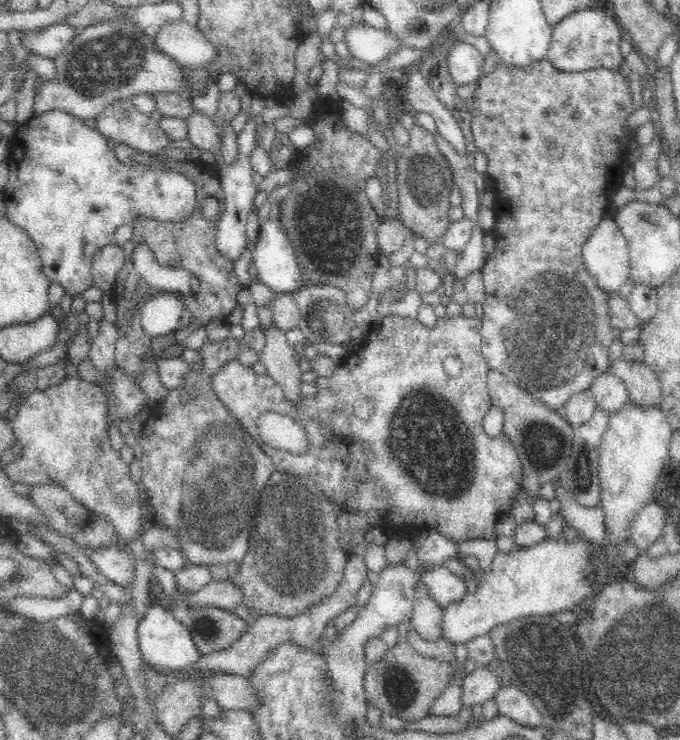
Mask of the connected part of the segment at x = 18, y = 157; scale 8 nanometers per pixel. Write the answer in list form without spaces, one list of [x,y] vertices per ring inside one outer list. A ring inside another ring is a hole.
[[[61,110],[46,112],[37,117],[32,116],[23,124],[18,125],[10,140],[9,156],[6,159],[6,163],[9,166],[8,186],[6,186],[6,190],[3,191],[4,201],[6,201],[6,219],[24,230],[24,233],[32,239],[32,243],[34,243],[34,247],[36,247],[36,251],[38,251],[38,255],[40,255],[43,270],[48,281],[60,285],[68,295],[72,296],[72,299],[76,298],[76,296],[83,295],[86,290],[93,286],[93,259],[100,250],[114,243],[114,233],[119,226],[133,225],[140,217],[168,223],[183,222],[188,220],[193,214],[197,202],[196,187],[194,187],[194,183],[192,183],[186,175],[174,169],[165,170],[164,167],[166,166],[161,164],[156,164],[152,167],[142,163],[130,165],[130,163],[120,162],[109,140],[106,139],[96,127],[91,128],[87,126],[82,119],[76,118],[76,116],[72,116]]]

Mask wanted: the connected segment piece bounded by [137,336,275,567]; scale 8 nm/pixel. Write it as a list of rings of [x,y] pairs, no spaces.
[[[230,336],[227,340],[219,341],[216,343],[210,343],[206,340],[205,344],[199,350],[201,356],[203,356],[202,370],[193,370],[188,368],[188,374],[186,374],[186,380],[180,388],[174,388],[169,390],[167,396],[154,406],[150,406],[148,410],[149,417],[144,422],[141,430],[141,436],[137,443],[142,448],[141,460],[141,489],[148,498],[148,504],[150,506],[149,513],[154,516],[154,523],[164,526],[167,530],[174,533],[179,542],[179,546],[182,547],[182,552],[187,561],[195,564],[202,564],[210,567],[213,564],[227,565],[227,564],[240,564],[244,556],[248,552],[248,528],[251,526],[252,518],[255,518],[256,505],[259,504],[260,494],[265,490],[268,479],[275,471],[272,459],[257,445],[255,439],[253,439],[241,426],[240,423],[231,416],[226,410],[226,407],[217,399],[217,396],[213,393],[211,387],[211,378],[213,374],[217,372],[220,367],[224,367],[230,360],[236,360],[236,355],[240,347],[243,344],[238,340],[234,341],[234,338]]]

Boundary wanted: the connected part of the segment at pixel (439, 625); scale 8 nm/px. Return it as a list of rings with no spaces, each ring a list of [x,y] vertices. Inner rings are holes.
[[[423,574],[416,584],[411,608],[411,628],[414,628],[420,638],[428,642],[437,641],[442,636],[444,608],[440,608],[427,593],[424,586]]]

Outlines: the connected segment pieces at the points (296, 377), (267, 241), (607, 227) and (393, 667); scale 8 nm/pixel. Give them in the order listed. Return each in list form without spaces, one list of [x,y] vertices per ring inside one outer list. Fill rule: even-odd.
[[[276,326],[264,329],[266,345],[259,354],[259,361],[266,367],[266,372],[281,386],[284,396],[292,404],[300,404],[307,395],[302,395],[302,371],[296,364],[295,356],[299,350],[290,347],[286,333]]]
[[[269,217],[258,232],[254,263],[259,282],[264,283],[277,294],[295,294],[304,286],[305,280],[298,267],[298,258],[279,220]]]
[[[604,219],[599,226],[592,230],[591,236],[586,240],[586,244],[582,248],[582,257],[588,275],[590,275],[600,290],[608,294],[620,291],[625,282],[630,280],[631,269],[628,248],[624,236],[613,220]]]
[[[400,640],[393,647],[389,648],[380,660],[373,662],[367,667],[365,695],[367,696],[367,700],[372,702],[381,713],[396,716],[404,722],[415,722],[429,716],[430,708],[453,679],[453,670],[448,663],[435,659],[435,657],[431,655],[420,655],[407,640]]]

